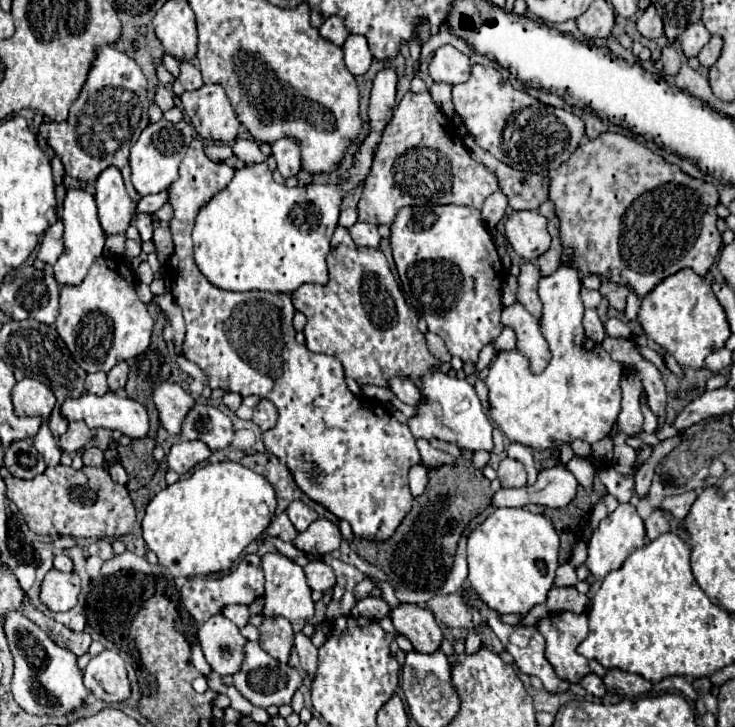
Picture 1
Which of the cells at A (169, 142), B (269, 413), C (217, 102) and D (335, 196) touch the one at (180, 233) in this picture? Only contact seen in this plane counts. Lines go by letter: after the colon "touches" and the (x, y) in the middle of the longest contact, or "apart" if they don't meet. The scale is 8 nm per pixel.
A: touches (179, 164)
B: touches (275, 408)
C: touches (201, 138)
D: touches (199, 268)

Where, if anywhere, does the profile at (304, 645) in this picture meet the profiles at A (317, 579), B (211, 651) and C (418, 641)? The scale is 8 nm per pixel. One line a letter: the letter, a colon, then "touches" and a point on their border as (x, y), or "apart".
A: apart
B: apart
C: apart

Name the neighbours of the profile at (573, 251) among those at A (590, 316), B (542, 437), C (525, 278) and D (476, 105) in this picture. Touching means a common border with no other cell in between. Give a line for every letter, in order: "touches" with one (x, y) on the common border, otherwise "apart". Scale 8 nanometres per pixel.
A: apart
B: touches (574, 268)
C: apart
D: touches (565, 160)

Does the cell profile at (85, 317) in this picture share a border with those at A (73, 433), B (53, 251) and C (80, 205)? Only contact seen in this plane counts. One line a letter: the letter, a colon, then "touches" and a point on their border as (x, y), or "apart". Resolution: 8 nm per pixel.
A: apart
B: apart
C: touches (85, 275)

